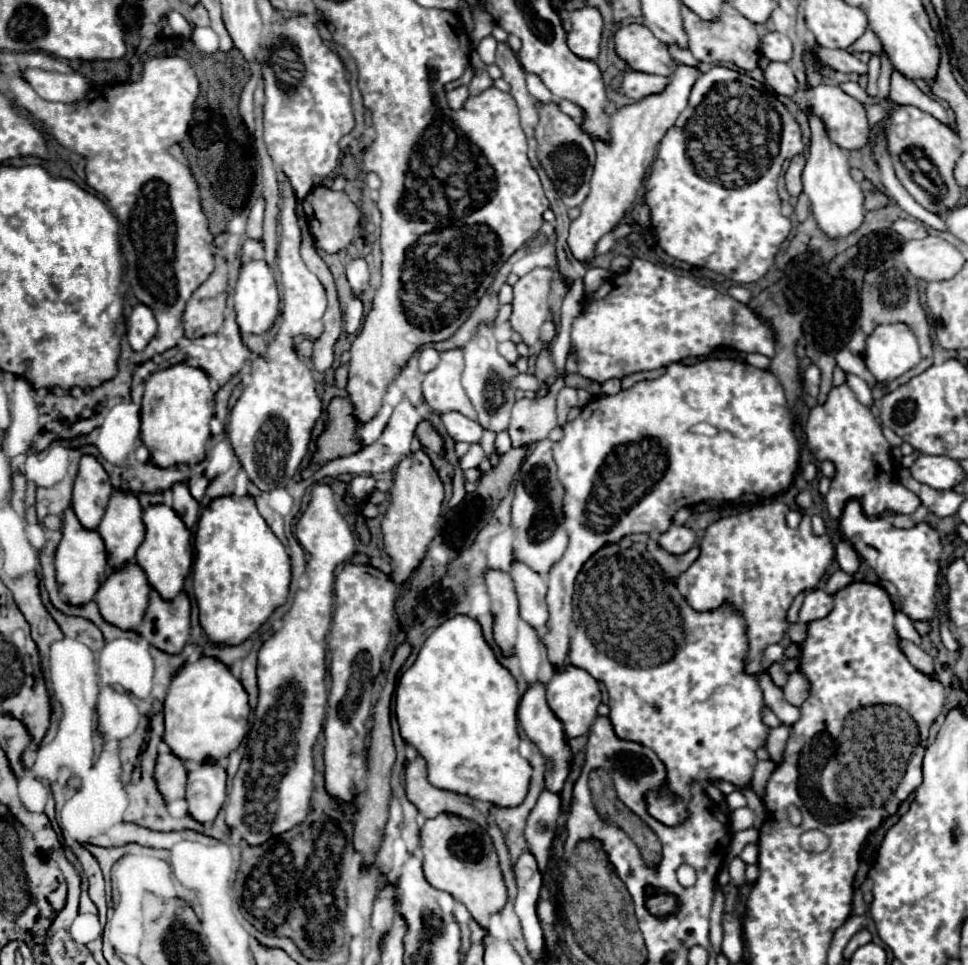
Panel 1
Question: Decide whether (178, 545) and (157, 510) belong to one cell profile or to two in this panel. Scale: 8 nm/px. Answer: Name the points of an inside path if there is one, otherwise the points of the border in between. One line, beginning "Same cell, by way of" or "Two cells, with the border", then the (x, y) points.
Same cell, by way of (179, 539)

